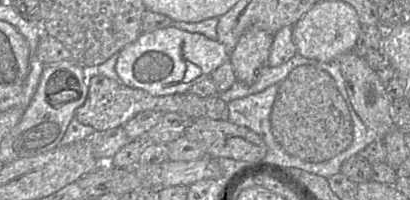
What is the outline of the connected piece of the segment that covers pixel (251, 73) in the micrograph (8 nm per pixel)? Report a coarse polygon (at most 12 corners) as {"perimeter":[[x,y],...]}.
{"perimeter":[[249,28],[230,52],[236,80],[268,67],[274,35]]}

